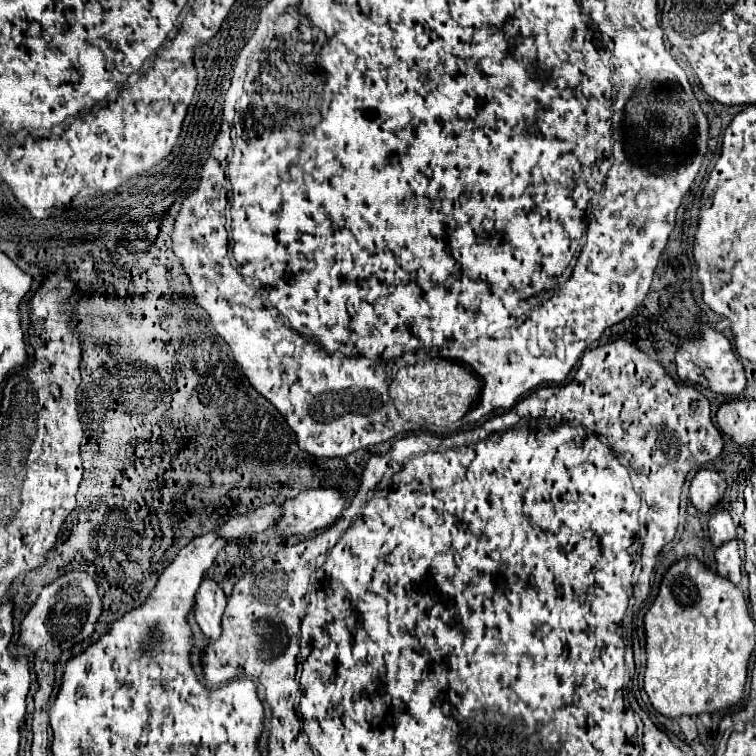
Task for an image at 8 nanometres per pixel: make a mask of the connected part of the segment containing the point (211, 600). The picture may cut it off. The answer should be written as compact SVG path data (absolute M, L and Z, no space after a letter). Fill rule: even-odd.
M205 576L195 594L195 620L207 638L215 638L221 632L221 616L227 604L227 596L221 586Z

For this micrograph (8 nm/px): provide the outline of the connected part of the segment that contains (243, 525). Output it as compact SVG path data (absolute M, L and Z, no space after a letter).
M261 504L241 516L231 518L223 528L219 528L219 534L227 540L239 540L249 534L257 534L273 526L279 518L283 516L283 506L281 504Z

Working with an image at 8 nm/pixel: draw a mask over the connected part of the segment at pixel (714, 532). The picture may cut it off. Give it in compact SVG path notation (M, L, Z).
M719 510L709 518L709 536L713 546L717 548L719 544L725 544L727 540L731 540L731 536L735 536L735 524L729 516L727 510Z

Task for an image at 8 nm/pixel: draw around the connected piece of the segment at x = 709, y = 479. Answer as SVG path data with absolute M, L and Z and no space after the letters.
M701 468L691 480L691 502L701 514L707 514L717 502L721 502L723 492L725 480L713 468Z

